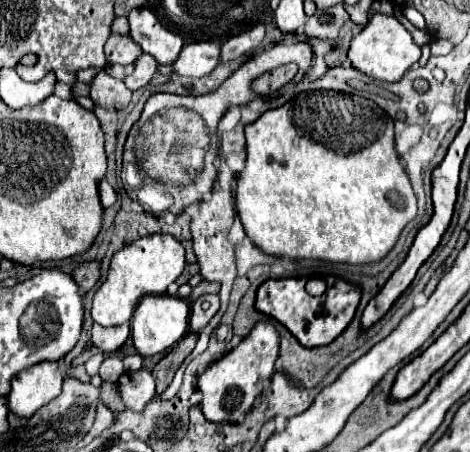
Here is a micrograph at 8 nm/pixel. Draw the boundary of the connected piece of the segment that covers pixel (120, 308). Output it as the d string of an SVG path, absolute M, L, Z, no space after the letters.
M154 233L136 239L128 247L120 249L110 261L106 281L94 293L92 301L94 323L100 323L104 327L128 323L140 299L144 299L146 295L164 295L166 287L182 275L184 265L186 265L186 251L182 243L168 233Z

